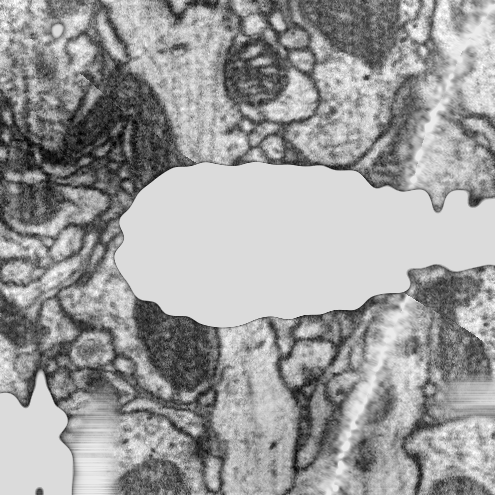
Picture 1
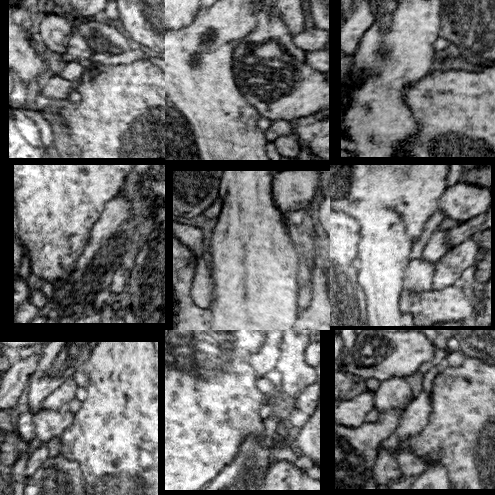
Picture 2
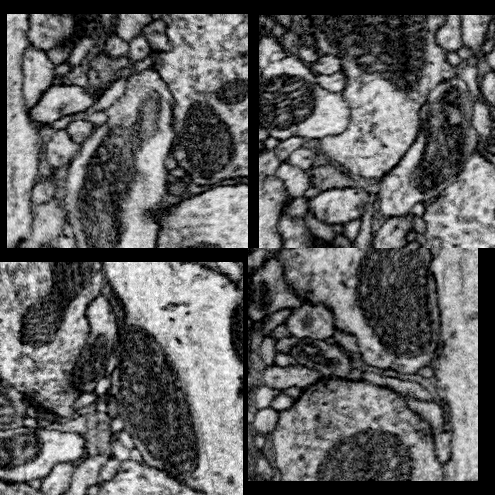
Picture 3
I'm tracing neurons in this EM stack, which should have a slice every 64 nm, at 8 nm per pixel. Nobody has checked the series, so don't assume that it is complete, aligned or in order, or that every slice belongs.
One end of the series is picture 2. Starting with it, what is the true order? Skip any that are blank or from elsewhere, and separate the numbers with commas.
2, 1, 3

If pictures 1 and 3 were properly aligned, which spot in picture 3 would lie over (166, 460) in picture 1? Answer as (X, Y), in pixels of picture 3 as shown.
(391, 430)

